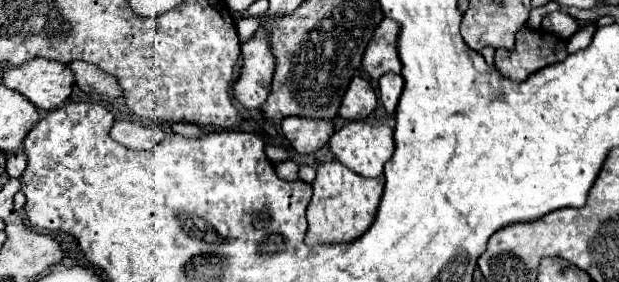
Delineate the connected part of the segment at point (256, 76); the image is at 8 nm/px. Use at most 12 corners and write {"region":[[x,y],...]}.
{"region":[[265,30],[241,46],[243,68],[233,96],[259,108],[269,96],[275,68]]}

